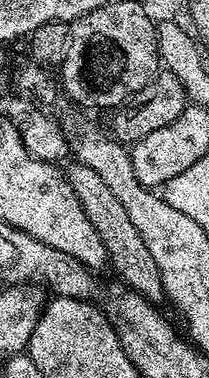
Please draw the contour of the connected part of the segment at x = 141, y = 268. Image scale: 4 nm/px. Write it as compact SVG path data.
M71 163L71 166L65 169L65 176L69 187L73 187L89 223L93 223L97 235L101 235L101 243L105 243L110 268L115 268L121 277L119 279L135 293L153 302L162 302L165 294L161 283L161 273L157 271L157 262L153 260L149 247L145 247L145 242L141 240L137 227L133 227L133 222L130 221L125 207L121 207L117 195L109 191L108 185L101 180L101 175L97 175L97 171L93 171L93 167Z

